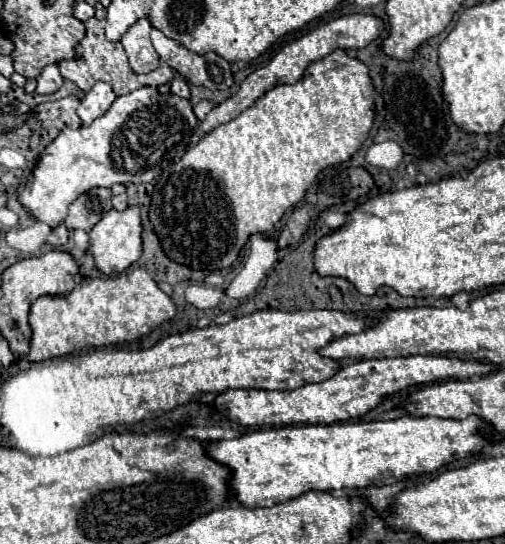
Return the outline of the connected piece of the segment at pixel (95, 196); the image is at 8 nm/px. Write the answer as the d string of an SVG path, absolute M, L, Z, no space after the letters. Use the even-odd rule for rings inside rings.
M91 189L83 195L79 195L71 205L69 205L69 215L65 219L67 229L93 229L99 219L111 211L111 189Z

